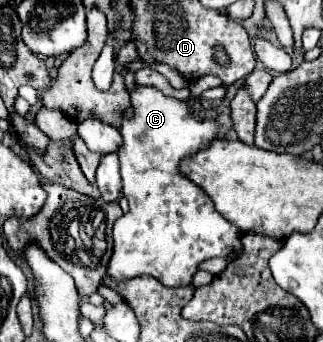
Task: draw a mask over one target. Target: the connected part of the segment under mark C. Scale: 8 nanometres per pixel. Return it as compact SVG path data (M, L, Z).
M135 86L131 106L135 116L123 122L123 146L117 152L129 212L113 226L113 256L107 272L113 280L149 274L165 286L187 286L201 262L241 252L241 232L215 212L211 198L197 184L177 172L181 158L215 138L217 124L191 114L185 102L165 96L157 88Z

